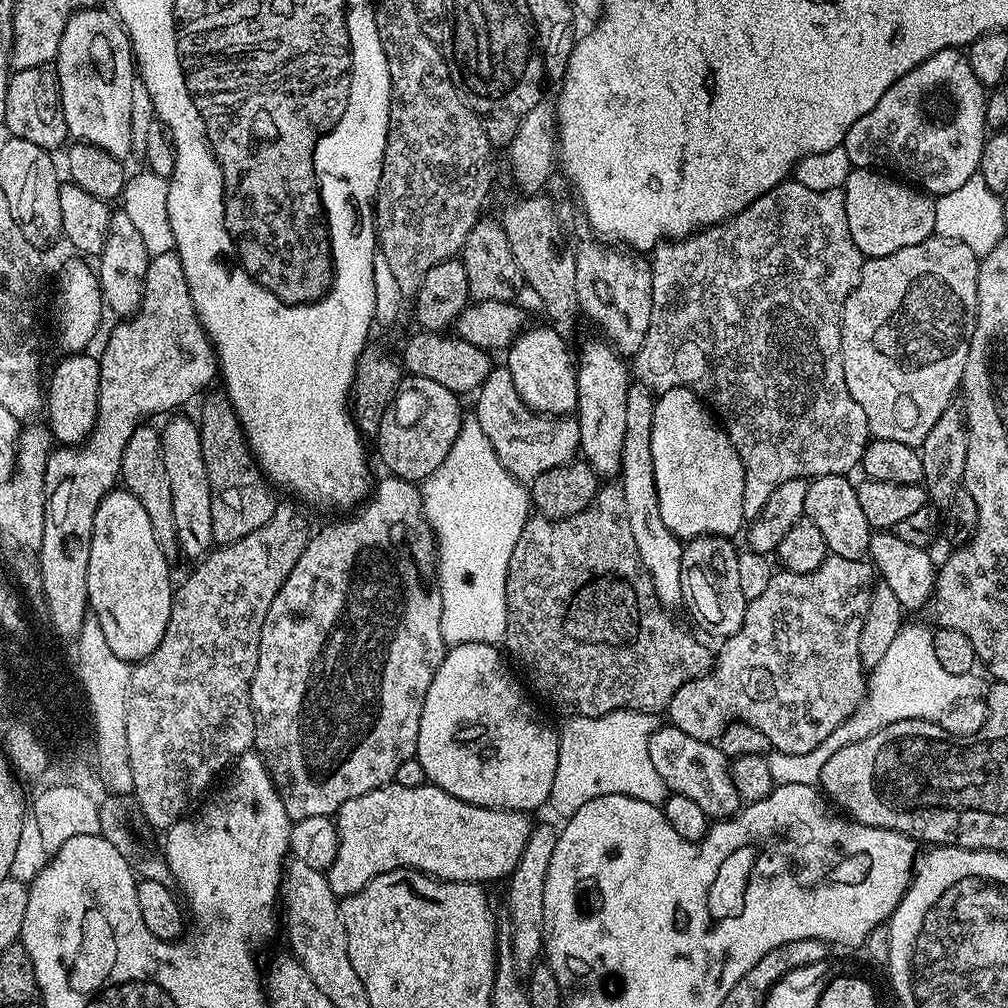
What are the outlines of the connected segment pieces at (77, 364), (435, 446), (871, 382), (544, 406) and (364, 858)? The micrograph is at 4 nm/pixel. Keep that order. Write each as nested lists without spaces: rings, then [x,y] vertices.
[[[64,354],[57,362],[52,377],[46,380],[46,427],[61,445],[83,444],[96,421],[96,403],[100,385],[100,361],[95,355]]]
[[[409,375],[401,383],[400,393],[394,398],[392,407],[386,410],[382,418],[382,426],[376,431],[374,443],[380,451],[380,460],[388,467],[387,471],[399,480],[423,482],[446,462],[446,454],[450,454],[450,446],[454,446],[454,438],[458,438],[458,430],[466,419],[466,412],[460,409],[461,397],[450,391],[442,382],[434,382],[430,378]]]
[[[935,234],[894,254],[865,259],[858,286],[846,298],[840,323],[840,349],[846,390],[862,406],[869,433],[875,439],[906,442],[918,446],[942,418],[964,379],[970,338],[976,329],[976,299],[980,257],[962,246]]]
[[[550,326],[544,328],[525,327],[524,331],[506,349],[506,367],[514,382],[514,390],[533,412],[547,417],[567,417],[575,413],[578,402],[578,382],[576,381],[577,361],[568,353],[569,341],[562,339]]]
[[[395,782],[382,788],[375,788],[358,798],[350,798],[334,817],[338,834],[338,850],[334,862],[326,870],[330,890],[337,898],[343,898],[362,890],[376,876],[390,870],[412,868],[424,872],[438,880],[453,880],[467,884],[487,885],[487,880],[500,880],[512,875],[526,838],[530,838],[534,824],[523,812],[507,812],[501,808],[474,806],[446,794],[446,790],[435,788],[433,784],[422,786],[398,786]]]

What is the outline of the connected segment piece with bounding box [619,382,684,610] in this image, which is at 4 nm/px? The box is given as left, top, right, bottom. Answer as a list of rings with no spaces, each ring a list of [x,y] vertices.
[[[639,382],[628,385],[626,394],[626,434],[622,434],[622,466],[619,479],[626,498],[626,515],[630,518],[630,530],[634,530],[634,546],[652,575],[654,590],[661,604],[669,610],[679,609],[684,603],[682,594],[682,554],[684,544],[662,522],[658,510],[658,490],[654,486],[654,458],[650,454],[650,430],[654,426],[654,393]]]

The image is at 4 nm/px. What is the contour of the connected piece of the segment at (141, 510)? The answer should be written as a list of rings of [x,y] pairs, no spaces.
[[[113,490],[104,496],[94,514],[90,538],[90,566],[86,574],[88,606],[102,626],[107,645],[118,658],[129,662],[145,660],[162,642],[162,634],[166,634],[166,626],[170,622],[174,591],[174,580],[168,577],[168,564],[169,557],[164,555],[158,538],[154,538],[150,517],[142,502],[138,502],[138,498],[134,498],[134,494],[127,490]]]

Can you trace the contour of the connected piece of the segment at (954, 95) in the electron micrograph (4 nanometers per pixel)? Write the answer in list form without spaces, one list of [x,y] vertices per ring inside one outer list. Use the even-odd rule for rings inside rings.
[[[943,48],[898,78],[898,82],[882,94],[878,106],[850,126],[842,146],[846,154],[850,154],[853,168],[883,170],[919,186],[933,197],[945,196],[977,175],[986,139],[985,99],[986,89],[974,78],[967,55],[959,48]]]

